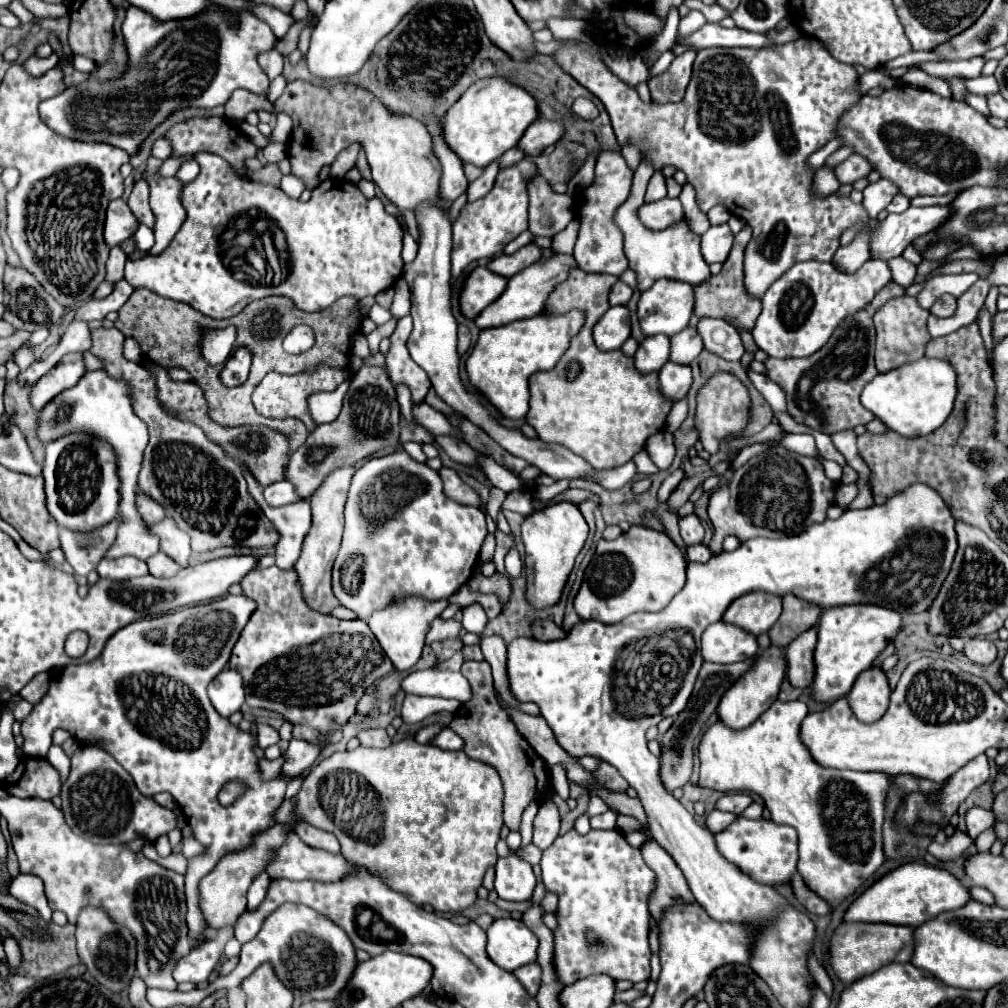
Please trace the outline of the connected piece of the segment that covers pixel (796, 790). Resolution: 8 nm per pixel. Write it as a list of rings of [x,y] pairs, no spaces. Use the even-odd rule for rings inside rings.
[[[774,701],[772,707],[762,713],[752,725],[744,727],[744,729],[730,729],[722,723],[714,723],[706,729],[702,741],[700,741],[700,747],[698,747],[698,757],[700,757],[700,785],[702,787],[708,787],[708,789],[714,789],[714,791],[754,791],[758,793],[768,811],[772,813],[772,821],[774,823],[782,823],[782,825],[790,825],[798,831],[798,839],[800,839],[800,859],[798,859],[798,873],[802,875],[806,887],[810,891],[814,891],[818,897],[822,897],[832,909],[836,909],[842,901],[846,901],[850,895],[856,893],[856,889],[876,873],[876,869],[884,863],[884,853],[882,853],[882,821],[884,821],[884,797],[886,797],[886,789],[890,785],[890,777],[884,775],[884,773],[856,773],[856,771],[836,771],[836,769],[820,769],[820,765],[816,765],[808,753],[808,749],[800,743],[798,735],[800,735],[800,723],[802,719],[808,715],[808,707],[806,703],[802,701]]]

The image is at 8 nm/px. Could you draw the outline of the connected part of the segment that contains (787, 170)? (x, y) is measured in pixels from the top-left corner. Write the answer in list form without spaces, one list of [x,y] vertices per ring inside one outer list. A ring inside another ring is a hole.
[[[800,37],[798,41],[764,49],[742,47],[698,51],[686,97],[679,103],[666,104],[644,103],[638,91],[618,79],[606,67],[602,55],[586,43],[572,39],[562,41],[552,57],[562,71],[572,75],[604,103],[619,145],[628,142],[636,145],[641,159],[646,155],[656,169],[674,165],[684,171],[688,183],[698,193],[698,205],[704,213],[714,205],[724,205],[752,227],[754,237],[746,247],[744,259],[744,283],[752,295],[762,297],[780,273],[786,273],[798,261],[830,261],[840,247],[840,235],[856,223],[870,221],[862,203],[852,203],[848,195],[836,191],[828,197],[816,197],[812,193],[814,171],[806,165],[808,157],[836,137],[840,117],[862,97],[856,85],[856,69],[836,61],[820,41]]]

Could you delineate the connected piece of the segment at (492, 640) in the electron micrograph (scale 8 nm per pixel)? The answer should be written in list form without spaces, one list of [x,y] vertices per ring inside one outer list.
[[[466,633],[462,637],[464,645],[474,645],[480,643],[484,659],[490,663],[492,667],[492,677],[494,677],[494,685],[500,691],[502,699],[510,705],[518,705],[518,701],[512,701],[512,697],[508,697],[508,687],[504,687],[504,655],[506,655],[506,641],[500,635],[490,635],[490,637],[478,637],[472,633]]]

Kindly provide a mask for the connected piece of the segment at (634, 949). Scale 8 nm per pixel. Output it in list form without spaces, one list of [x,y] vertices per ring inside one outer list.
[[[618,829],[610,831],[590,831],[588,835],[578,835],[576,831],[568,831],[560,835],[544,853],[542,853],[542,881],[548,891],[560,897],[558,903],[558,929],[554,931],[556,939],[556,975],[566,985],[574,981],[586,979],[596,973],[608,973],[614,979],[628,979],[632,983],[650,979],[650,911],[648,899],[656,889],[656,875],[644,863],[640,849],[632,847],[624,833]]]

